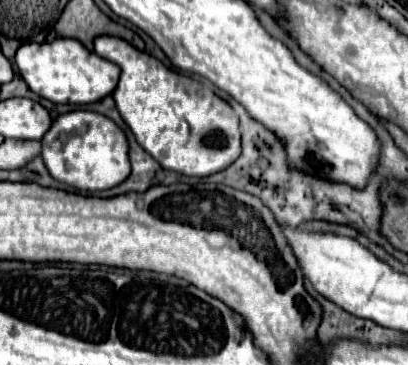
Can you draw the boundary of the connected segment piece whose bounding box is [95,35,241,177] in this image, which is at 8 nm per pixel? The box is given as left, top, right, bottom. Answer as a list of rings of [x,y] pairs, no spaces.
[[[97,37],[95,53],[121,67],[121,79],[113,91],[117,109],[139,145],[147,149],[163,169],[207,177],[227,169],[239,157],[239,117],[231,105],[209,87],[171,71],[159,59],[135,49],[121,37]]]

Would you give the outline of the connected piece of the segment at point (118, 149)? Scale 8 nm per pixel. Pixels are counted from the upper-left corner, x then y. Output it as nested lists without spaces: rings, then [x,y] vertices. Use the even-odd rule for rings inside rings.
[[[71,111],[59,115],[43,137],[41,157],[49,173],[79,191],[103,191],[119,185],[131,173],[129,143],[125,133],[105,115],[93,111]]]

